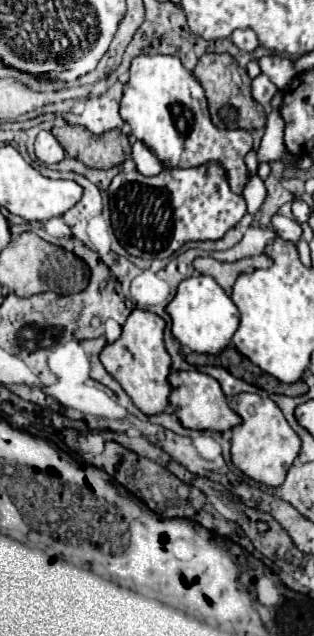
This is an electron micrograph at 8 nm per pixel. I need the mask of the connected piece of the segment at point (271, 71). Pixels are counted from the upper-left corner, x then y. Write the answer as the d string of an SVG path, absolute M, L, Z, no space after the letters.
M262 56L258 60L262 74L266 74L280 90L286 90L292 80L296 78L296 68L294 62L290 58L282 58L282 56Z

